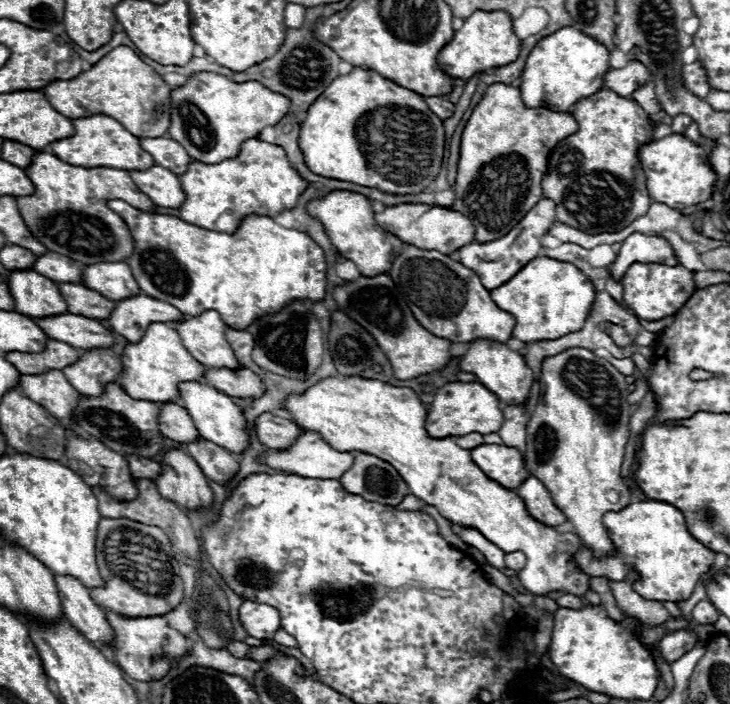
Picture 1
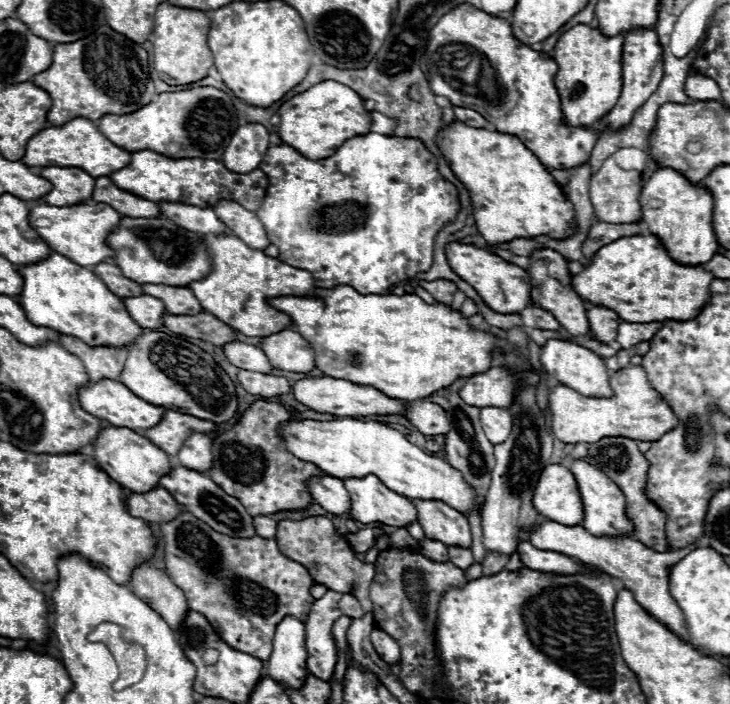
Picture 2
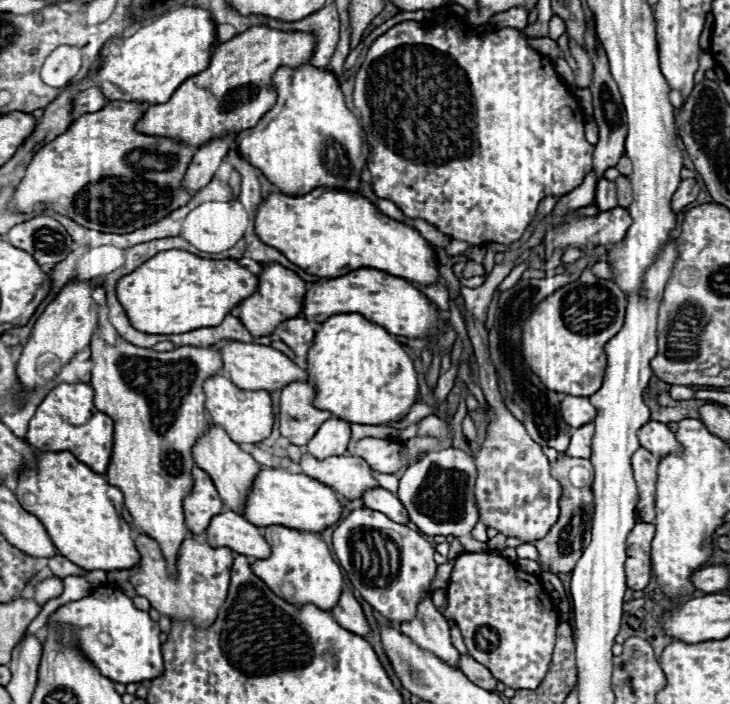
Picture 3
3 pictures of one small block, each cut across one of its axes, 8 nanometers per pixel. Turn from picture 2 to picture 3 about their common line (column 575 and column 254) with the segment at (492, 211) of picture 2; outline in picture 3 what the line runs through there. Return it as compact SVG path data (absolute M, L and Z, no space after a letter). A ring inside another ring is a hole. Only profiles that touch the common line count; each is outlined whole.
M324 186L314 188L302 196L288 196L282 192L272 192L256 208L254 230L264 244L280 250L290 262L294 262L296 266L320 278L338 278L340 274L348 274L348 270L358 270L360 266L368 266L368 268L384 270L392 276L408 278L420 284L438 282L438 262L436 262L436 254L430 242L424 240L418 234L418 230L382 214L372 202L368 202L360 194L330 190Z

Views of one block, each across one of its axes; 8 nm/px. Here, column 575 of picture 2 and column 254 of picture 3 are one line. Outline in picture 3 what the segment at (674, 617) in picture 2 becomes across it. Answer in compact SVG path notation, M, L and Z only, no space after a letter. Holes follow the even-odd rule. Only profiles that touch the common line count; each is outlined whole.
M222 512L210 520L206 530L210 546L228 546L236 554L256 558L268 558L270 546L254 524L236 512Z

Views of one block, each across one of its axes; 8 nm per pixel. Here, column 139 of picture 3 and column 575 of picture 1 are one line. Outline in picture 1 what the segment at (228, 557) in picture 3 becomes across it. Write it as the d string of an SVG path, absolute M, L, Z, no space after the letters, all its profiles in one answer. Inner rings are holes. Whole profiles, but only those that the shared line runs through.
M328 376L318 380L314 386L308 386L302 394L290 394L284 400L284 410L288 412L290 420L296 422L304 432L318 432L334 450L344 452L366 452L374 454L388 464L392 464L398 474L404 478L404 482L410 488L410 494L416 498L432 504L438 508L438 512L448 518L452 524L474 528L478 530L488 542L496 544L504 552L522 550L526 554L526 565L518 572L520 584L532 592L532 594L548 594L552 590L564 590L568 594L584 594L588 590L590 576L584 574L572 554L580 548L580 538L576 534L558 534L556 528L546 528L532 520L526 512L526 506L522 498L514 490L506 490L498 482L490 480L474 462L470 456L470 450L464 450L456 444L456 438L430 438L424 424L426 424L426 410L422 400L416 392L410 388L396 388L392 384L372 380L372 378L360 378L360 376Z

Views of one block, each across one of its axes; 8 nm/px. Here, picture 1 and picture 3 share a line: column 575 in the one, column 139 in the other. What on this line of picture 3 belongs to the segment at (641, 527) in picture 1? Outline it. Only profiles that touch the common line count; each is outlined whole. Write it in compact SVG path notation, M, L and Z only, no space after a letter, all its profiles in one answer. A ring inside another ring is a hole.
M70 452L36 454L34 466L20 470L16 498L46 528L56 550L84 570L128 570L140 562L130 530L120 526L122 492Z

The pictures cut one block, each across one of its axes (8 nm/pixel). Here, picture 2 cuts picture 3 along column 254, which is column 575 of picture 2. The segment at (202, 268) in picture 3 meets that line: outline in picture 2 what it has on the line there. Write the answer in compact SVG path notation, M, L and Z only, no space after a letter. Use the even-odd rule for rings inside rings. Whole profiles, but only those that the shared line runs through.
M626 236L612 244L606 244L598 250L592 262L586 266L584 272L574 274L572 286L574 290L588 302L606 306L614 310L626 322L664 322L664 320L692 320L696 318L710 300L710 282L714 280L712 272L704 270L704 264L684 266L670 258L664 244L658 236Z

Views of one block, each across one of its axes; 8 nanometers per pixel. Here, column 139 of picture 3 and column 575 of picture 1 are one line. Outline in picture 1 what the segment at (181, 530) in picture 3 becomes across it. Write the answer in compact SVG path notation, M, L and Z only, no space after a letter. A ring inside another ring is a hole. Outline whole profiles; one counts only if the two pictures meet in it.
M568 348L544 358L540 390L542 401L530 414L527 428L526 464L572 522L582 542L596 554L608 554L614 548L602 516L630 504L630 488L620 478L630 422L626 376L586 348ZM610 490L618 494L618 502L608 500Z

